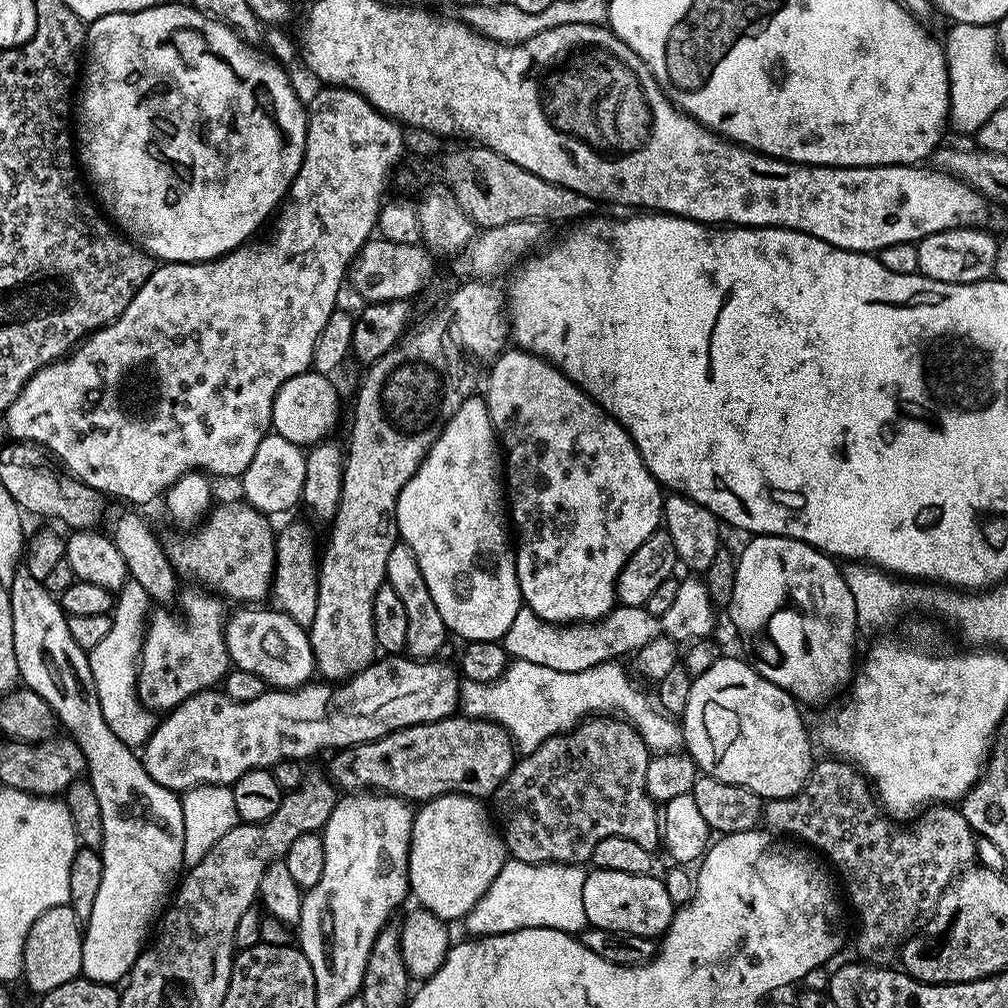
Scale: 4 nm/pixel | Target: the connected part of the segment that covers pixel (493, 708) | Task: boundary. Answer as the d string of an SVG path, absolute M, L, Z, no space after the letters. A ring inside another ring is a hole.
M513 659L508 665L508 669L503 672L498 678L494 678L492 682L476 682L474 680L464 680L460 685L460 699L458 701L458 708L463 715L475 716L477 720L492 720L496 724L501 724L508 731L508 735L512 737L513 745L521 753L527 754L532 752L538 746L542 746L542 742L546 742L546 738L558 735L559 732L569 732L575 728L581 720L591 718L597 714L619 714L623 719L627 720L629 724L635 728L637 734L646 742L646 746L656 754L662 752L675 752L684 743L684 730L683 727L671 715L665 714L653 701L648 701L648 696L642 689L636 688L636 684L630 677L624 673L623 663L608 660L605 664L594 666L590 670L582 670L581 672L559 672L558 670L550 670L546 666L538 666L534 662L526 662L525 660Z

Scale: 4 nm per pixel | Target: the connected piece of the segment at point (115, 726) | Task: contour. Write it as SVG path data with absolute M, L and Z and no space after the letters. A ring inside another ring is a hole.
M131 578L127 580L120 587L120 591L115 593L114 607L110 615L112 625L106 638L102 638L102 642L98 642L98 646L88 652L90 674L98 696L98 706L102 708L102 715L110 725L110 730L114 730L114 734L118 734L118 738L122 738L122 742L129 746L142 746L152 737L158 723L152 709L144 707L136 696L138 657L150 615L146 586L134 582Z

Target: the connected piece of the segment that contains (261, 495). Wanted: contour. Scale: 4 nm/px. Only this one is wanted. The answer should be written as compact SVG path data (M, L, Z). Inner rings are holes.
M266 434L262 442L258 442L258 450L254 450L254 458L250 458L250 466L246 466L238 484L244 491L243 499L251 508L257 508L265 514L272 512L288 512L301 503L306 482L306 452L301 445L286 442L286 438L275 434Z

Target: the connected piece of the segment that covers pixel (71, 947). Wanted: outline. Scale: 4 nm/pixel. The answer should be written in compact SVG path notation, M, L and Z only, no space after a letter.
M59 904L40 914L34 920L34 925L31 926L23 947L24 983L26 982L38 996L43 996L50 990L77 979L81 975L82 940L82 926L71 905Z

